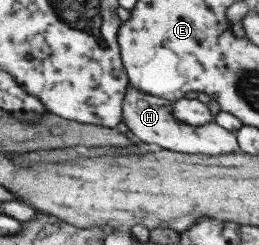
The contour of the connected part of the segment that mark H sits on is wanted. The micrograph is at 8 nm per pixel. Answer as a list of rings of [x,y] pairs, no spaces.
[[[129,86],[125,93],[122,120],[128,131],[136,136],[136,140],[146,144],[155,143],[161,150],[184,153],[184,155],[208,155],[208,157],[241,152],[234,132],[227,131],[214,122],[204,126],[184,124],[174,117],[173,102],[144,93],[134,86]]]

